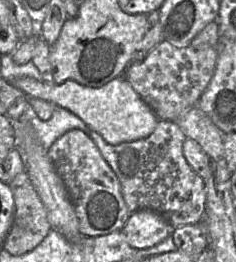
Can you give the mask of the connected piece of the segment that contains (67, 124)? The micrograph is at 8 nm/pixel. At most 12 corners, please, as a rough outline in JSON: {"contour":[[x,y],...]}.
{"contour":[[55,106],[41,120],[31,107],[18,120],[29,123],[46,149],[70,130],[86,134],[77,115]]}

